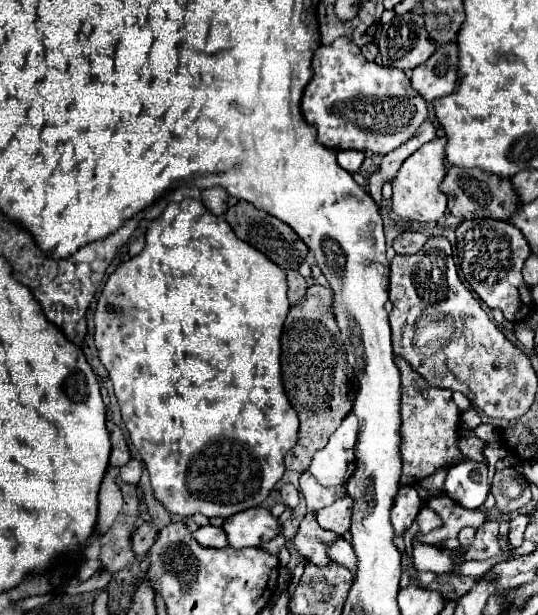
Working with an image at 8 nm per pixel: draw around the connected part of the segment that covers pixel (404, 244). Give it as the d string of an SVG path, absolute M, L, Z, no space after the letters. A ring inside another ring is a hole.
M404 231L402 235L398 235L394 239L392 247L400 255L412 255L412 253L418 253L422 249L426 239L428 239L428 235L424 235L420 231Z

